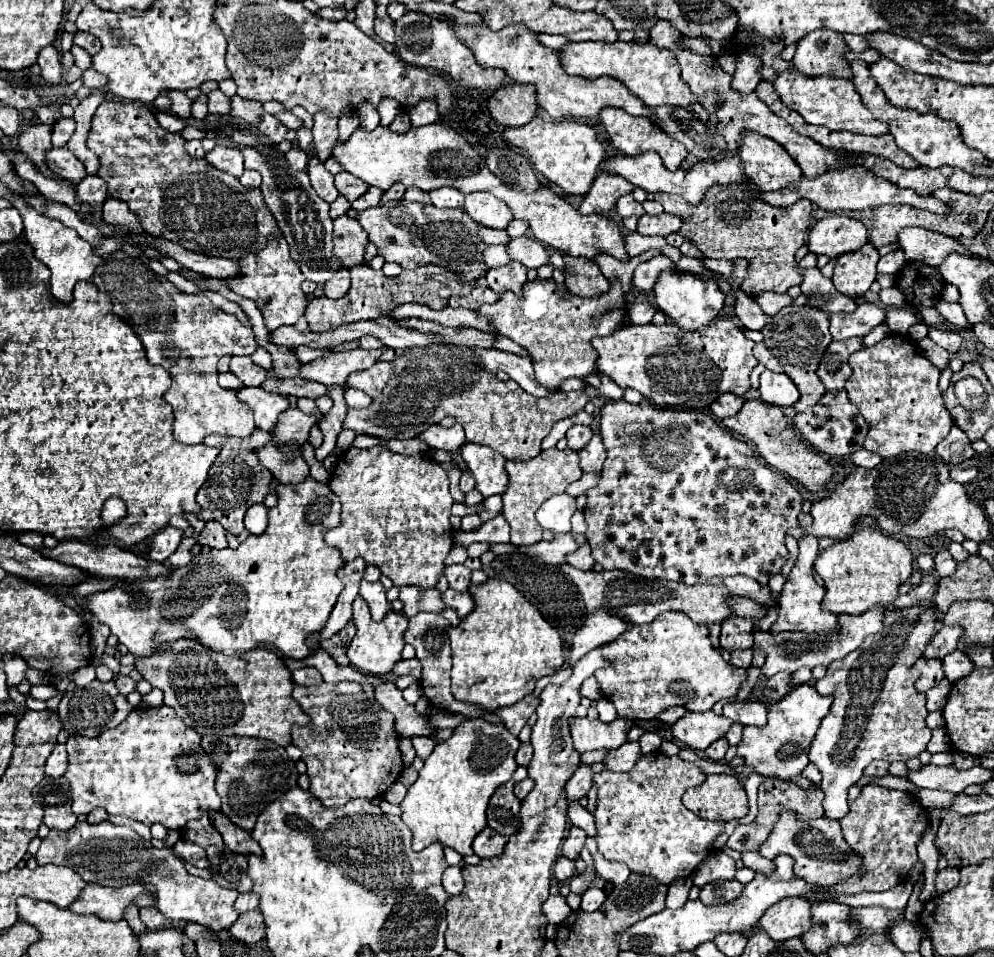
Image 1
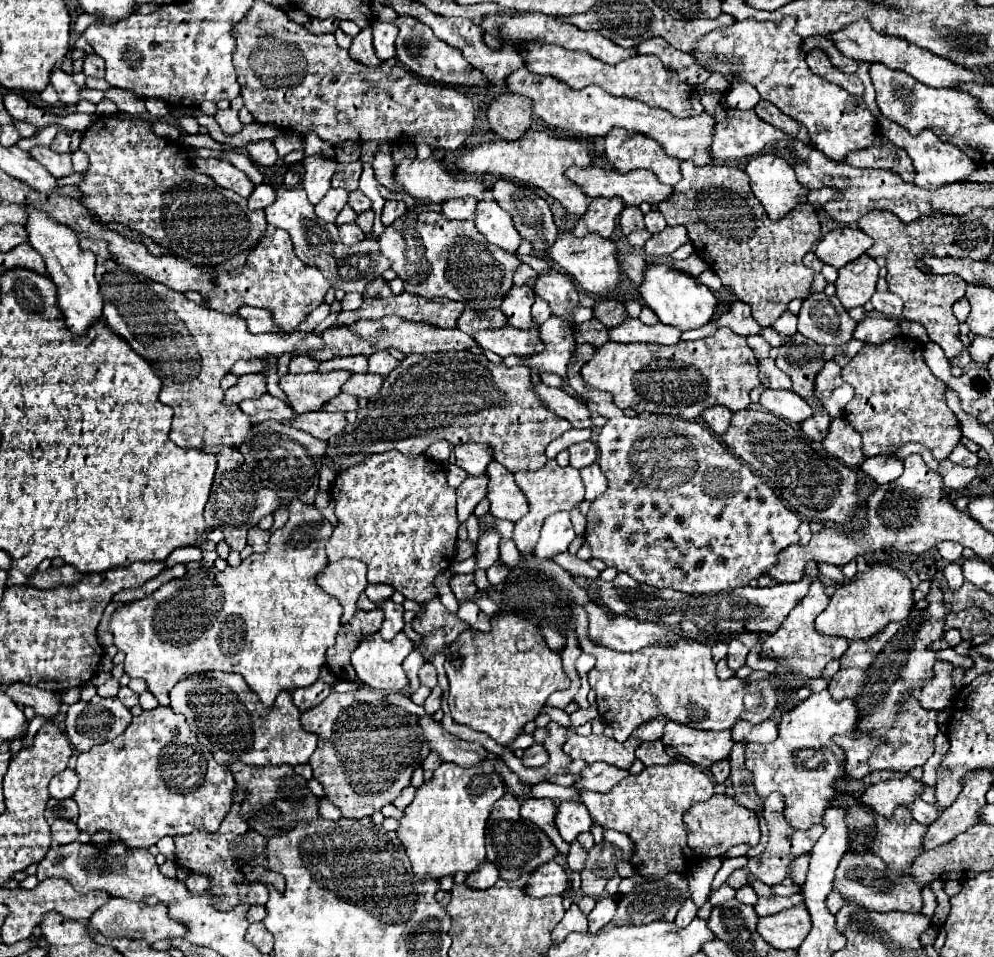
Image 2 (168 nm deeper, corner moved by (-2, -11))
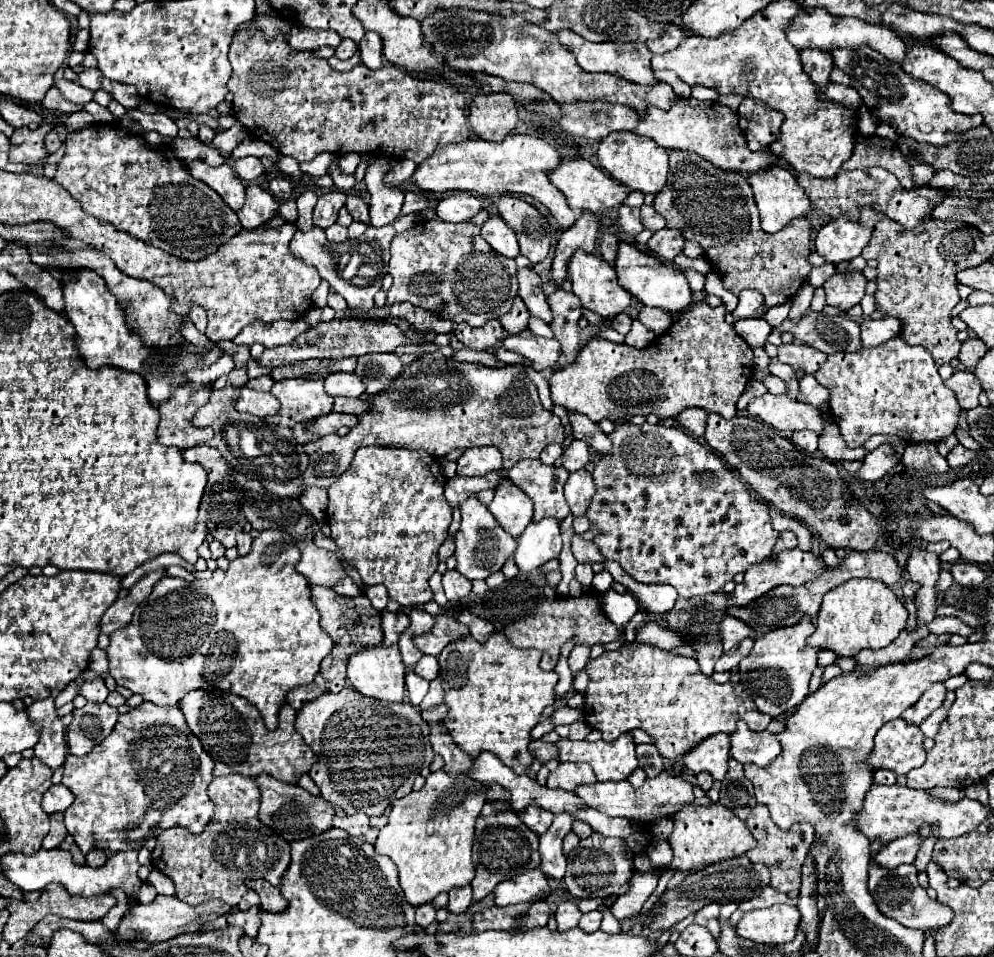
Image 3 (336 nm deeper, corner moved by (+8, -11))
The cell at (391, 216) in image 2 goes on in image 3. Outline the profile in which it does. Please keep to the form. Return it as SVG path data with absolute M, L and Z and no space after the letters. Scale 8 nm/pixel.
M373 157L369 161L369 169L365 175L365 185L371 195L369 213L371 213L371 227L383 227L393 223L401 215L403 207L403 193L397 187L389 187L383 183L389 165L383 157Z

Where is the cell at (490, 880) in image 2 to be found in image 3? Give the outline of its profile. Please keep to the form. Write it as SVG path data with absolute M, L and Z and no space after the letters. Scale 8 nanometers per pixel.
M467 885L467 887L455 887L449 891L449 905L447 909L451 913L459 913L459 911L465 911L473 901L473 887Z

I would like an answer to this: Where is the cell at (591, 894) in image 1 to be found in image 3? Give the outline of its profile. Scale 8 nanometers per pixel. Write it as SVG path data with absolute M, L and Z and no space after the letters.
M589 911L581 917L579 929L583 929L585 933L593 933L599 929L599 923L601 923L601 911Z

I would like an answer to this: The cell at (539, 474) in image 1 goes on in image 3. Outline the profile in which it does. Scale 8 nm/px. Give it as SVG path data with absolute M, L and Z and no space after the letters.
M531 459L517 463L511 471L507 471L507 477L533 501L533 521L541 521L545 517L561 521L569 515L569 507L563 497L563 485L569 473L563 467L557 469L541 463L539 459Z

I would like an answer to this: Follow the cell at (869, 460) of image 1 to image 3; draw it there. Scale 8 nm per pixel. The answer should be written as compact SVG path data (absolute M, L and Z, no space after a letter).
M881 445L881 447L873 449L871 453L867 453L867 457L863 459L863 467L857 471L857 477L865 479L865 481L879 481L895 465L897 465L895 451L889 445Z

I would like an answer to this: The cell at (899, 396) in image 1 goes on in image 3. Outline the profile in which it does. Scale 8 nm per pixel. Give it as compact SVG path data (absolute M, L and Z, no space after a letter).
M899 335L889 339L887 343L871 349L859 349L853 353L833 353L829 355L827 363L821 365L821 369L815 373L817 381L831 389L831 413L835 423L839 425L839 431L847 443L847 447L861 447L871 435L883 433L883 435L899 435L907 443L939 443L941 439L949 437L955 431L955 419L957 411L961 409L957 405L955 393L945 387L943 379L937 373L937 365L933 363L931 355L923 347L907 345Z

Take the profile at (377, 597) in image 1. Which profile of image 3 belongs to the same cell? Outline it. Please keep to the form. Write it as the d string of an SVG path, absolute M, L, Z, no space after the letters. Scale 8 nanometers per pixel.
M387 609L381 611L381 629L383 629L383 645L393 645L409 625L409 617L403 613L403 623L399 623L399 615Z

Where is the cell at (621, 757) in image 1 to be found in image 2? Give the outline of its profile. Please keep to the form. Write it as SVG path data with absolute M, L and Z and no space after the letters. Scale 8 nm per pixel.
M593 763L593 765L587 765L581 773L579 773L579 779L573 783L575 789L583 791L609 791L611 787L615 787L621 779L625 779L629 775L629 771L623 771L623 769L617 769L617 767L609 767L605 763Z

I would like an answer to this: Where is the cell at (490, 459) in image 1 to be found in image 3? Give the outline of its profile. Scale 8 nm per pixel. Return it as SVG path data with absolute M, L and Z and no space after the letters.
M501 475L501 481L495 487L495 497L487 509L493 513L497 523L515 539L525 531L533 517L531 499L527 499L527 495L505 475Z

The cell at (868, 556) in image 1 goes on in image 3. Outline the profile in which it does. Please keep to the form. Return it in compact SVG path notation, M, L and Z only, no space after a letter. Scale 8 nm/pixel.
M851 579L829 593L825 593L817 613L817 629L807 639L807 645L817 649L831 649L839 657L853 657L861 649L887 647L907 623L907 609L897 595L881 581Z

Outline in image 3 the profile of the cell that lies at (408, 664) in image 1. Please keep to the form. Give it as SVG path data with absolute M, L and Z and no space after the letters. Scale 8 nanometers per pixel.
M423 655L423 657L419 659L419 663L415 665L413 671L415 671L419 677L431 681L431 679L435 679L437 673L439 673L439 663L437 663L437 659L431 657L431 655Z

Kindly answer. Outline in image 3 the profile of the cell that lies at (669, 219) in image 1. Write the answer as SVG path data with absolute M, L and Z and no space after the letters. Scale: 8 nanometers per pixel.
M661 229L653 233L653 237L647 241L647 249L667 261L673 261L673 257L681 253L683 245L685 239L679 229Z

